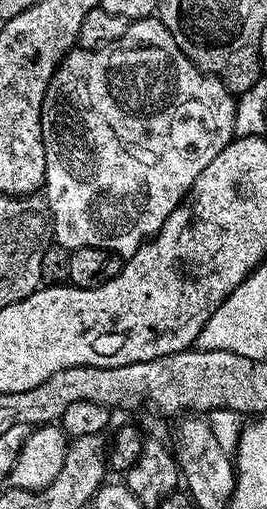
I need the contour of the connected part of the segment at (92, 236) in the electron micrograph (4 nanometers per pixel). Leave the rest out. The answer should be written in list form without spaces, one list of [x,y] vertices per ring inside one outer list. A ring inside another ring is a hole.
[[[160,18],[134,19],[114,43],[68,52],[51,77],[41,110],[41,136],[45,146],[43,199],[49,209],[52,238],[70,252],[93,246],[113,251],[122,257],[134,255],[142,243],[160,231],[167,217],[171,217],[173,210],[188,196],[199,173],[203,173],[203,169],[207,169],[207,165],[211,165],[211,161],[215,161],[215,157],[234,138],[233,118],[236,108],[234,96],[222,85],[221,80],[214,75],[206,75],[181,52],[179,45],[175,45],[175,37],[171,37]]]

